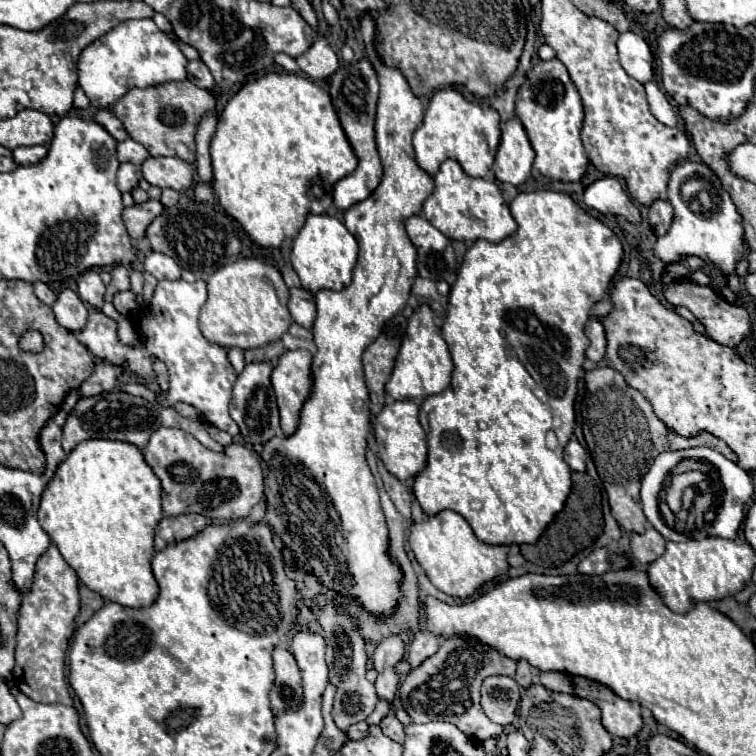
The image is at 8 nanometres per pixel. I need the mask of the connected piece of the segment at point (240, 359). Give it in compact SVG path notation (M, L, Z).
M230 348L228 358L230 358L230 364L234 366L236 374L240 374L244 370L244 352L240 348Z

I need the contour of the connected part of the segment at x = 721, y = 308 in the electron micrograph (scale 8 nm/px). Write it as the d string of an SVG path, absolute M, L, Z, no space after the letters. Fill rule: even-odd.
M678 280L678 282L666 284L662 288L662 294L672 306L686 306L696 318L700 318L702 326L706 328L706 336L710 336L712 340L716 340L720 344L736 346L750 334L750 318L748 318L746 308L726 302L724 296L720 296L710 286L700 286L700 284L692 282L692 280Z

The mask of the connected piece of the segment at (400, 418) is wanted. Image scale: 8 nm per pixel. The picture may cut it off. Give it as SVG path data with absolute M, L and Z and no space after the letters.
M412 400L388 402L382 408L382 412L376 416L374 432L376 432L380 460L384 462L386 470L396 480L406 482L410 478L416 478L426 468L428 442L426 442L426 432L422 430L422 426L418 422L418 404L416 402L412 402Z

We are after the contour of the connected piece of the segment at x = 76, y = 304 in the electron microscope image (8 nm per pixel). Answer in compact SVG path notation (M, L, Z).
M62 290L58 294L58 300L52 306L56 320L68 328L68 330L82 330L82 326L86 326L86 318L88 318L88 306L78 298L76 292L72 290Z

